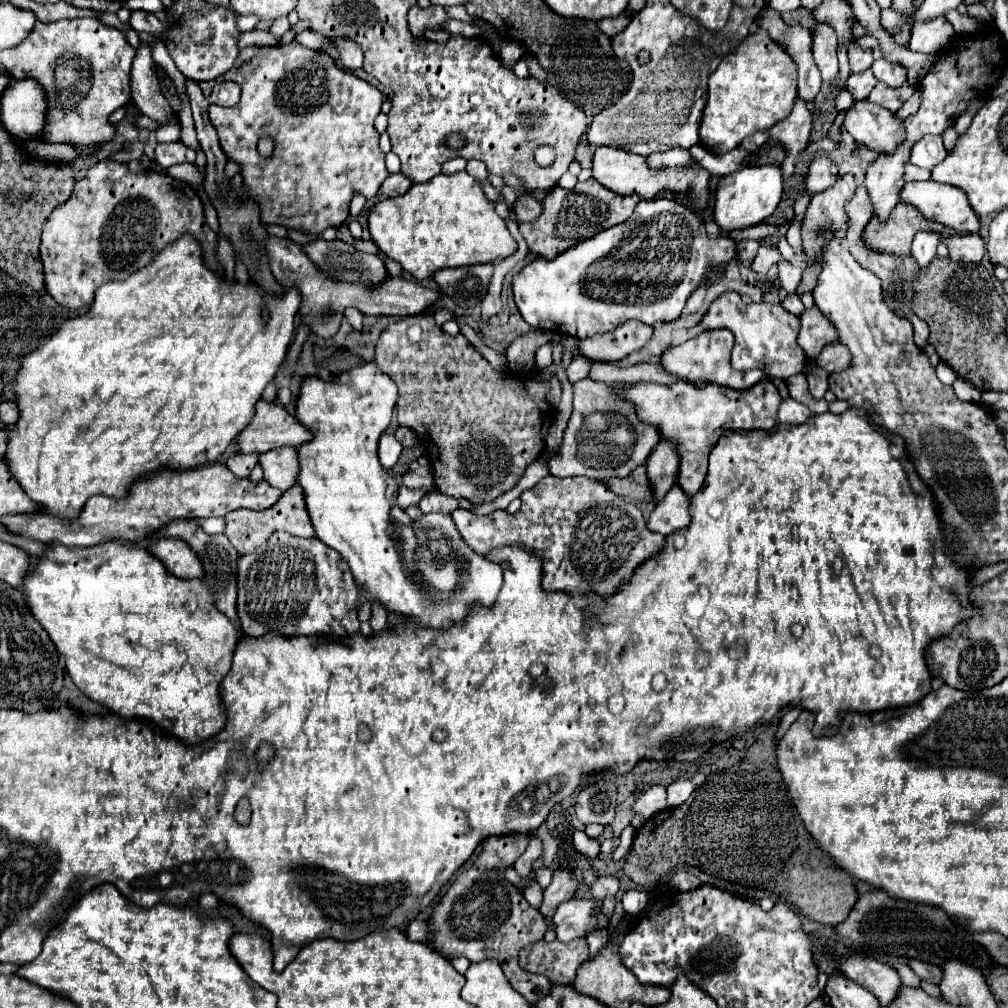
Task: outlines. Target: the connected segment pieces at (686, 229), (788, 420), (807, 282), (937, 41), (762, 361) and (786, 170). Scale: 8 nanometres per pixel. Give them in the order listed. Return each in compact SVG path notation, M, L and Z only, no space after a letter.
M668 198L642 200L628 224L616 224L616 228L608 228L592 236L592 240L584 240L568 248L556 256L556 260L544 260L544 256L536 256L536 260L532 260L512 278L514 300L522 318L532 328L570 334L580 340L594 334L612 332L632 318L644 324L654 324L658 320L670 322L682 314L688 296L698 288L706 270L710 266L720 268L720 264L724 266L728 260L732 260L736 256L734 248L736 242L728 236L710 240L706 236L702 218L688 206Z
M790 396L780 404L780 410L778 410L778 420L782 424L802 424L810 416L812 416L812 412L808 410L808 406L802 402L796 402Z
M810 264L810 266L804 270L802 282L800 282L800 286L798 286L798 294L806 294L806 292L812 292L812 288L816 288L816 280L818 280L818 274L820 274L820 264Z
M946 16L934 18L924 24L916 24L910 38L910 50L912 52L926 52L926 54L938 54L942 52L954 38L954 28L946 20Z
M724 292L712 302L710 310L704 314L698 326L702 330L726 328L734 332L735 343L731 352L731 365L736 370L758 368L766 372L766 376L786 380L794 374L800 374L808 360L806 354L800 352L800 346L796 344L800 328L798 316L790 314L780 304L746 302L738 292Z
M798 98L790 116L786 120L778 122L768 132L768 138L782 144L782 148L786 152L786 158L780 164L784 180L794 174L796 162L800 160L800 156L804 154L804 150L810 144L810 134L812 134L812 110L808 110L808 104L804 104L804 100Z

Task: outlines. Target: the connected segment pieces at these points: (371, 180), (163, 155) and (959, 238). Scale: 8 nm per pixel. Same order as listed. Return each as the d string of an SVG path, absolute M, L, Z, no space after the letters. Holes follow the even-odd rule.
M296 42L286 46L244 48L240 50L236 64L224 76L208 80L200 84L200 88L208 98L212 88L226 80L232 80L242 88L240 100L232 108L210 104L208 116L218 132L224 154L232 162L240 164L244 186L256 196L260 220L264 224L298 228L320 236L326 228L338 228L342 222L346 222L348 204L354 192L360 192L366 198L376 196L380 184L390 174L384 164L384 152L378 146L380 134L374 128L374 120L384 102L380 90L370 86L366 80L340 70L334 58L326 52L310 50ZM262 136L270 136L276 142L276 148L268 158L264 158L256 148Z
M172 142L172 144L158 144L156 152L154 152L154 160L158 166L162 166L164 170L174 166L174 164L182 164L182 162L194 162L196 160L196 152L192 148L188 148L182 142Z
M940 234L940 242L948 246L950 260L980 262L984 256L984 242L980 234Z

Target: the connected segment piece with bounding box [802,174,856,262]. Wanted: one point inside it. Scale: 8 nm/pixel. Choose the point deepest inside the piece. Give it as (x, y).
(824, 220)

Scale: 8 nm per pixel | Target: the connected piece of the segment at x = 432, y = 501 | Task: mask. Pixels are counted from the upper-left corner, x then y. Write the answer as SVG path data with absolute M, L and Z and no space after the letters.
M432 490L424 498L424 514L430 514L430 512L436 512L436 514L448 512L450 514L460 506L460 502L462 502L462 498L452 498L448 494Z

